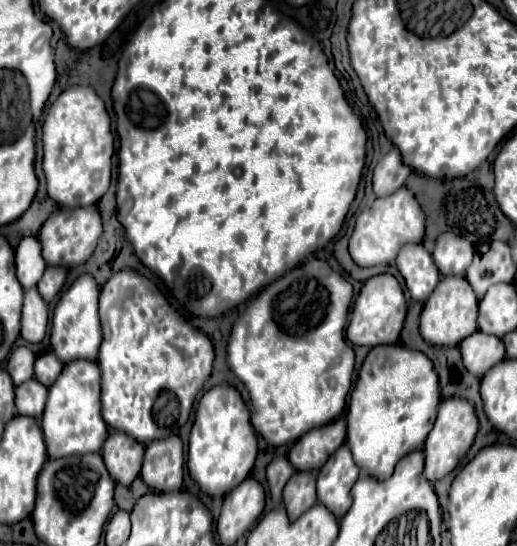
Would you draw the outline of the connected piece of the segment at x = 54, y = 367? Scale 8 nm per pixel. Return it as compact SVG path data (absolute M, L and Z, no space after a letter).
M42 354L36 358L36 364L34 364L34 376L40 384L44 384L46 388L52 386L52 382L60 376L60 370L64 368L64 364L52 354Z

